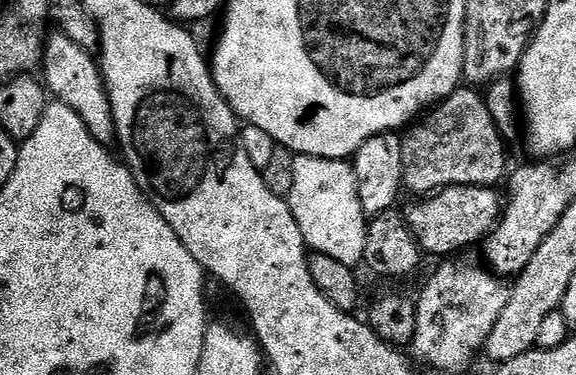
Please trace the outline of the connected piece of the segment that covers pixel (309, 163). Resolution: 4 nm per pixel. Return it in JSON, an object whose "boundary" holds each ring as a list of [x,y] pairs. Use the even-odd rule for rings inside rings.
{"boundary":[[[294,155],[295,182],[288,194],[289,209],[310,253],[318,252],[356,269],[365,259],[367,217],[359,202],[359,186],[349,160]]]}

